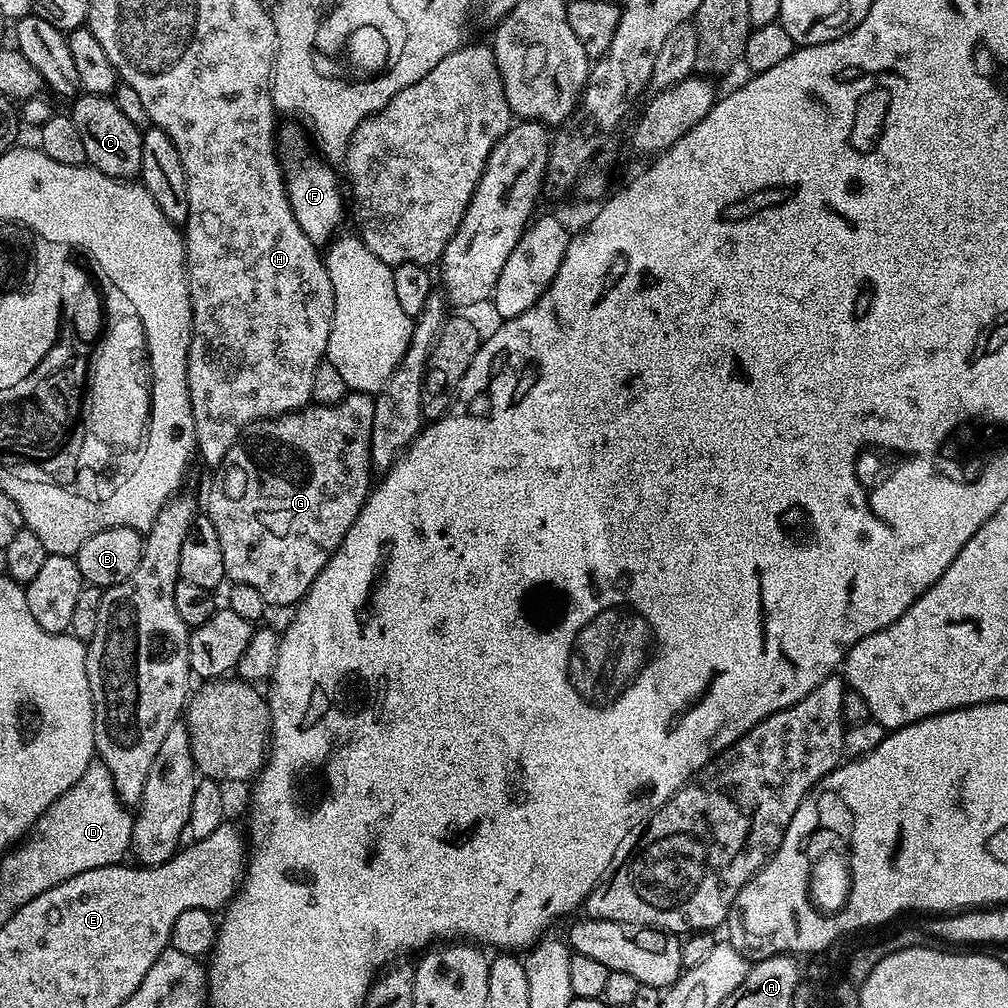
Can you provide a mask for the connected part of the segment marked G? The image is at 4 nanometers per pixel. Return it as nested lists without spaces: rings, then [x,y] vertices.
[[[349,391],[348,394],[334,405],[320,405],[313,403],[306,408],[299,408],[296,412],[287,412],[285,416],[275,416],[273,420],[257,420],[255,424],[244,429],[239,440],[226,454],[220,464],[212,485],[208,488],[208,509],[206,515],[210,522],[214,522],[214,530],[218,530],[218,543],[222,546],[222,566],[224,575],[232,584],[254,586],[258,594],[262,594],[265,605],[276,608],[288,608],[300,603],[304,595],[310,590],[314,578],[326,566],[326,562],[338,550],[338,546],[346,538],[350,526],[358,518],[362,506],[368,501],[368,493],[374,484],[374,469],[370,454],[370,438],[374,430],[375,399],[367,392]]]

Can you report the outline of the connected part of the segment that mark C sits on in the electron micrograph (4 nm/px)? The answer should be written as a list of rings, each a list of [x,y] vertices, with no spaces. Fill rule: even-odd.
[[[81,94],[71,101],[70,115],[86,149],[91,167],[117,178],[139,177],[142,166],[142,132],[118,110],[112,96]]]

